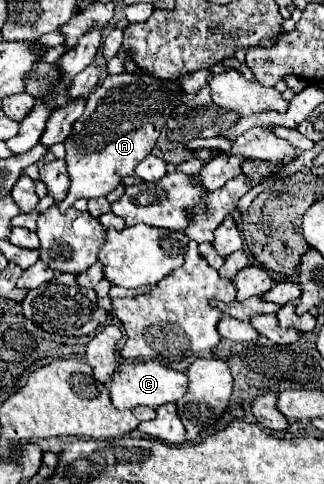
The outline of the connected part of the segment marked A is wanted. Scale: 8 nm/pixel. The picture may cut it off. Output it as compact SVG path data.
M116 74L106 76L100 86L96 86L94 92L88 94L88 104L84 114L74 122L70 136L66 142L66 164L71 181L68 198L58 202L61 212L65 212L78 198L100 198L114 192L118 186L122 186L122 178L134 174L136 166L154 150L154 144L164 128L164 118L174 114L176 106L180 104L184 90L178 82L172 80L160 80L152 78L148 74Z

